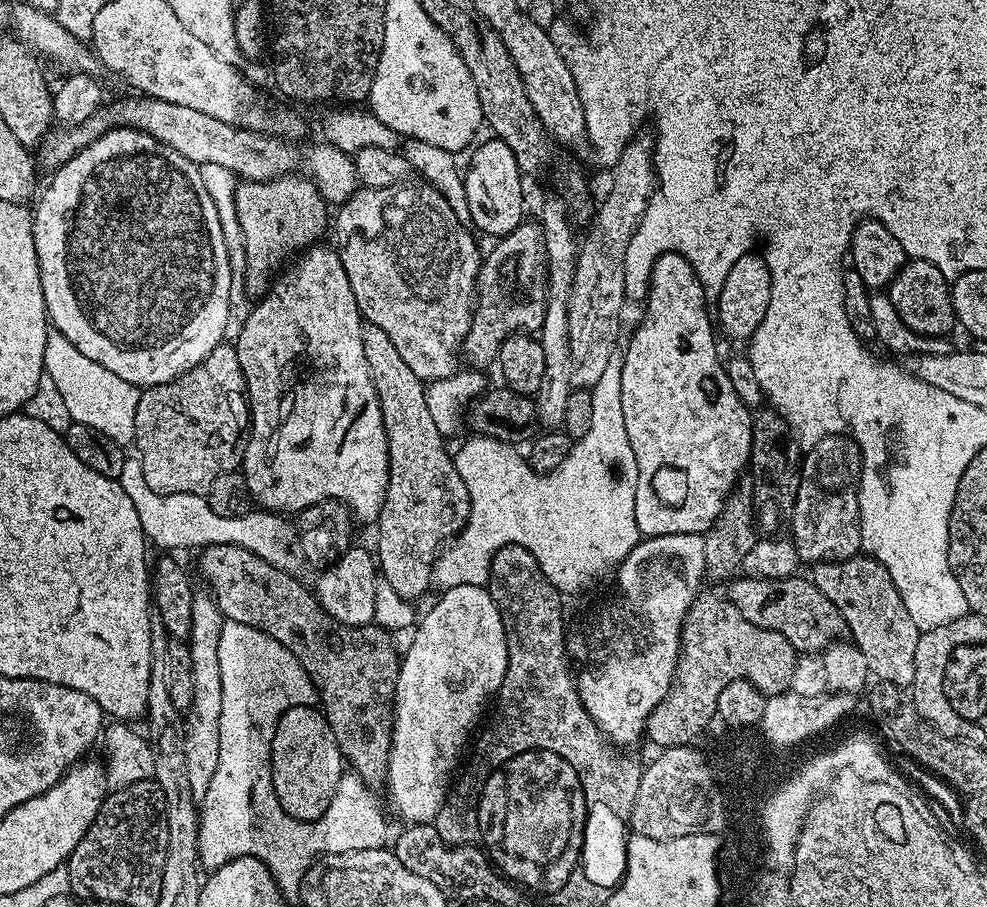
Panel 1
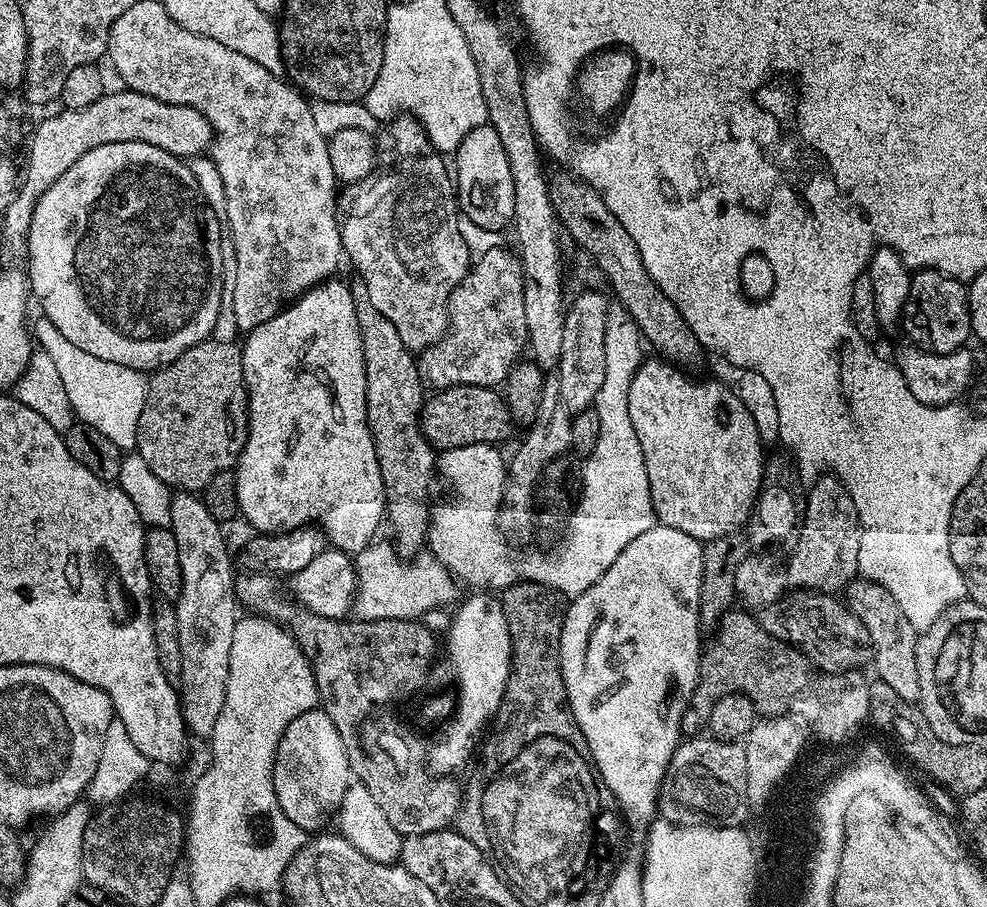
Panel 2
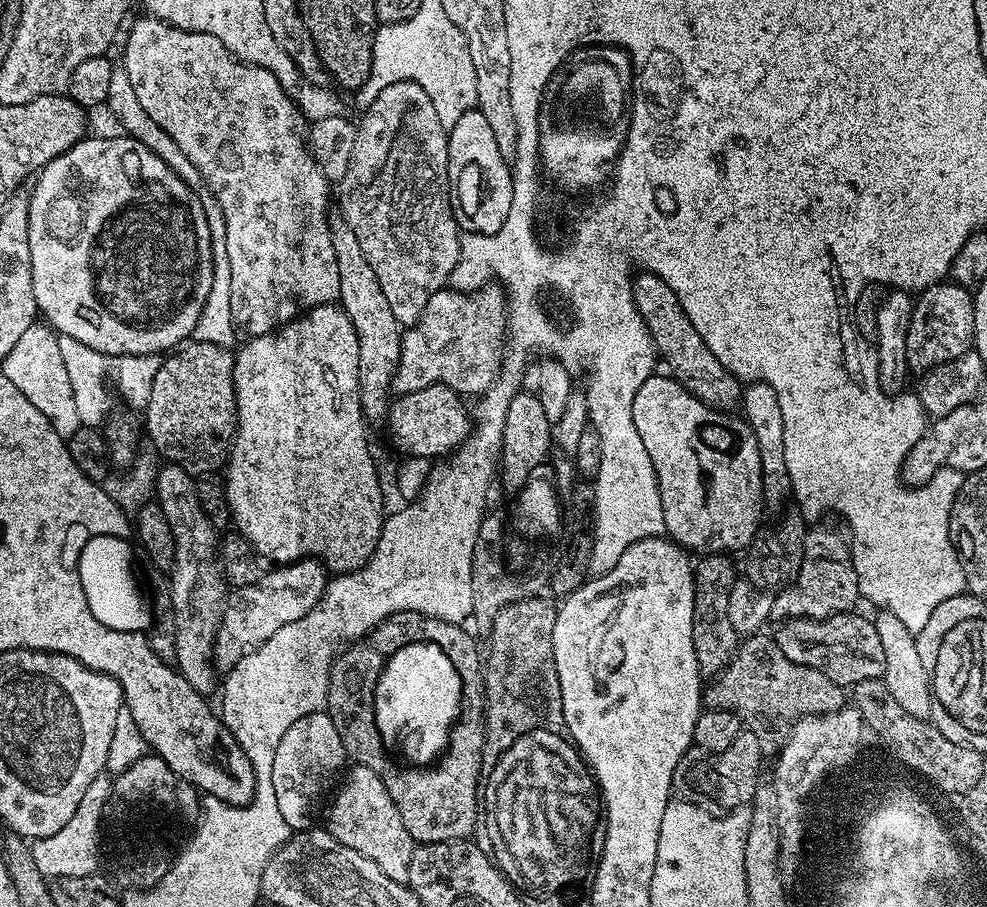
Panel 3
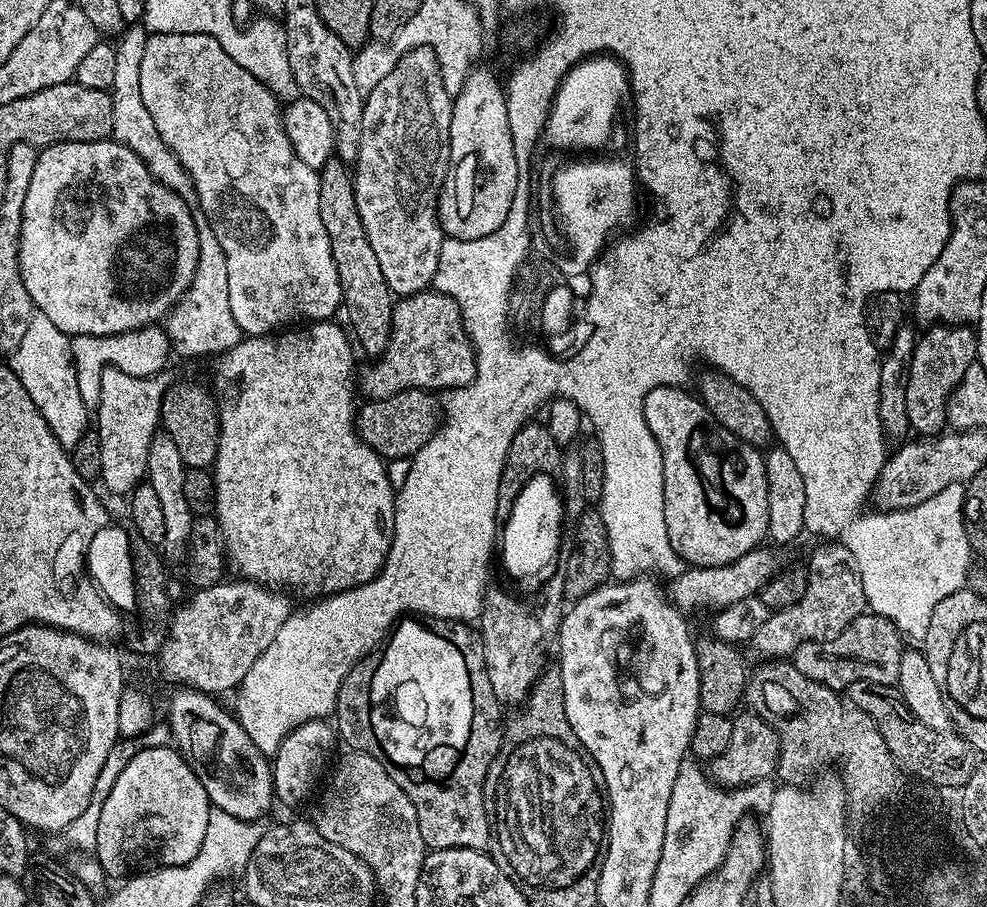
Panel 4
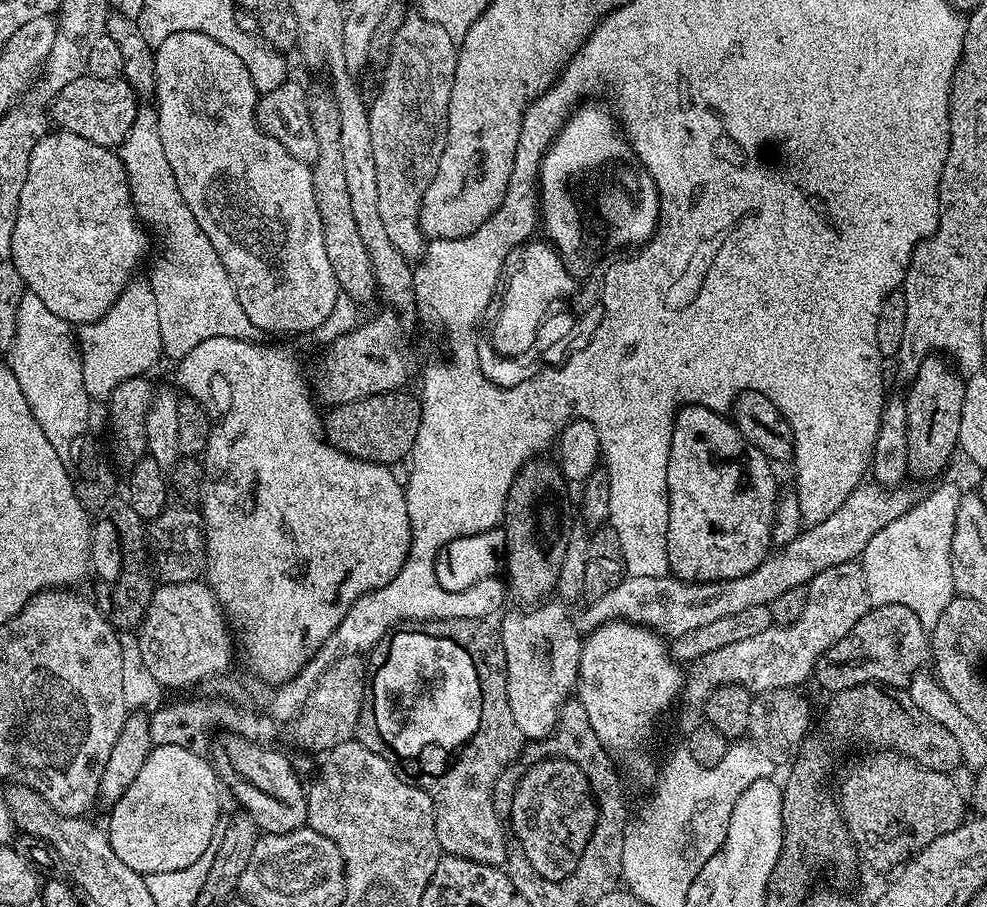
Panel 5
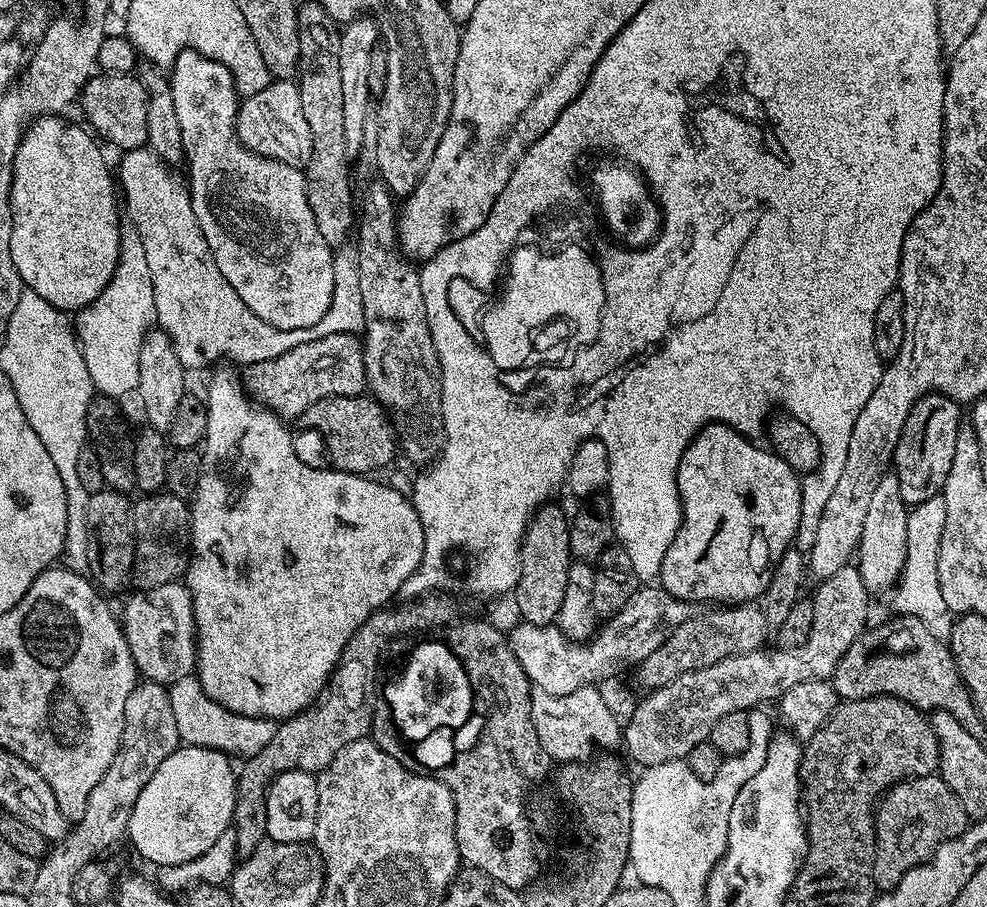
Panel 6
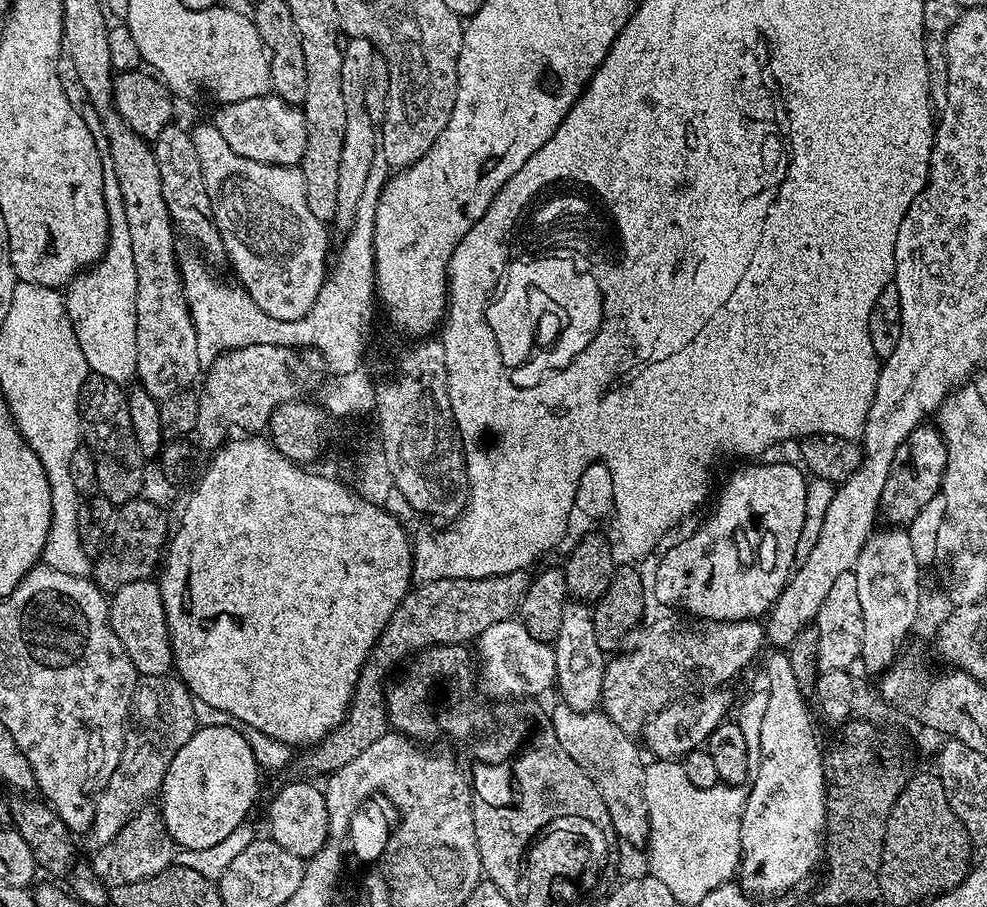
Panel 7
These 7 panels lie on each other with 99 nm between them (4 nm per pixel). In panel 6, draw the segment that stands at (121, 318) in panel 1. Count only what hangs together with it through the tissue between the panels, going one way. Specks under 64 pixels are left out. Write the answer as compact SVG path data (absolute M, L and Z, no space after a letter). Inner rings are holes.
M60 114L42 116L39 120L32 121L24 130L24 137L18 146L18 154L14 158L14 170L12 171L12 185L10 186L10 214L12 215L12 233L10 234L10 258L14 258L14 266L20 275L21 285L27 291L38 294L50 302L50 306L60 309L61 312L75 314L84 308L110 282L114 274L116 264L120 260L120 221L122 219L121 209L118 207L118 188L114 183L114 172L108 169L108 164L104 161L104 156L100 153L101 145L97 137L93 135L87 127L79 128L76 124L71 124L65 117Z

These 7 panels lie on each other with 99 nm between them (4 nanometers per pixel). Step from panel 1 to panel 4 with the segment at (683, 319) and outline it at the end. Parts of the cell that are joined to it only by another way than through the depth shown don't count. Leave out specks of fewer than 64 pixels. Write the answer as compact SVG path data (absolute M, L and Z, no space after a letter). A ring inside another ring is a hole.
M663 384L650 390L644 399L646 426L650 426L650 434L654 434L662 450L666 534L670 538L670 546L679 552L685 565L694 568L722 567L742 558L748 551L761 547L768 535L765 457L761 449L730 434L730 430L717 426L699 395L692 393L691 396L684 391L688 390Z

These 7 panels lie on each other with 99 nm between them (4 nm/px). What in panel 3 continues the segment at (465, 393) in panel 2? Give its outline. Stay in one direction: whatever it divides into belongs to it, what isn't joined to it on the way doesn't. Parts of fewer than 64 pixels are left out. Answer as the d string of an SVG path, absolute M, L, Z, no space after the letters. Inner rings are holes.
M445 384L426 386L405 396L396 396L388 405L386 425L388 436L405 457L426 456L444 458L460 447L469 436L474 420L467 408L465 397Z

